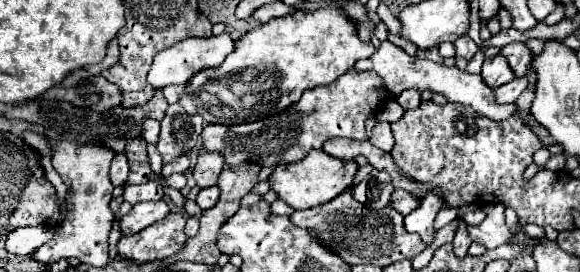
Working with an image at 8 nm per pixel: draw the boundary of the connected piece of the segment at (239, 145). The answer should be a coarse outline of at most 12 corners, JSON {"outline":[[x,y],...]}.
{"outline":[[350,69],[298,105],[206,125],[228,165],[296,163],[330,137],[367,140],[382,79]]}

